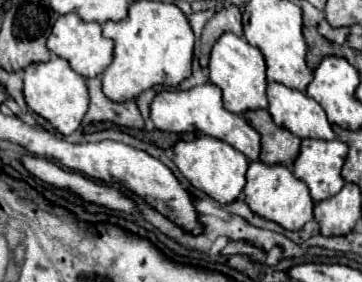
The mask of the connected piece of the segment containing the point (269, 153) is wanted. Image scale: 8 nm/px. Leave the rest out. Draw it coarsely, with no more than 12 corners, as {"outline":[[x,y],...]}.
{"outline":[[266,109],[244,119],[260,133],[258,159],[292,167],[300,139],[278,127]]}

